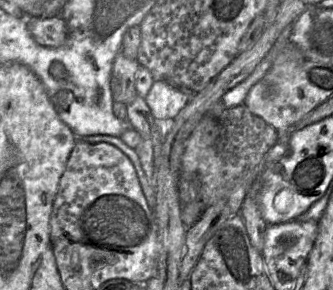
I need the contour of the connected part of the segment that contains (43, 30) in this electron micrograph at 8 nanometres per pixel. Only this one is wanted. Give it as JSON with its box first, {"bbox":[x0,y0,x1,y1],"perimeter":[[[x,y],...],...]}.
{"bbox":[26,16,68,48],"perimeter":[[[61,16],[26,17],[28,30],[34,40],[48,48],[62,46],[68,36],[68,29]]]}

